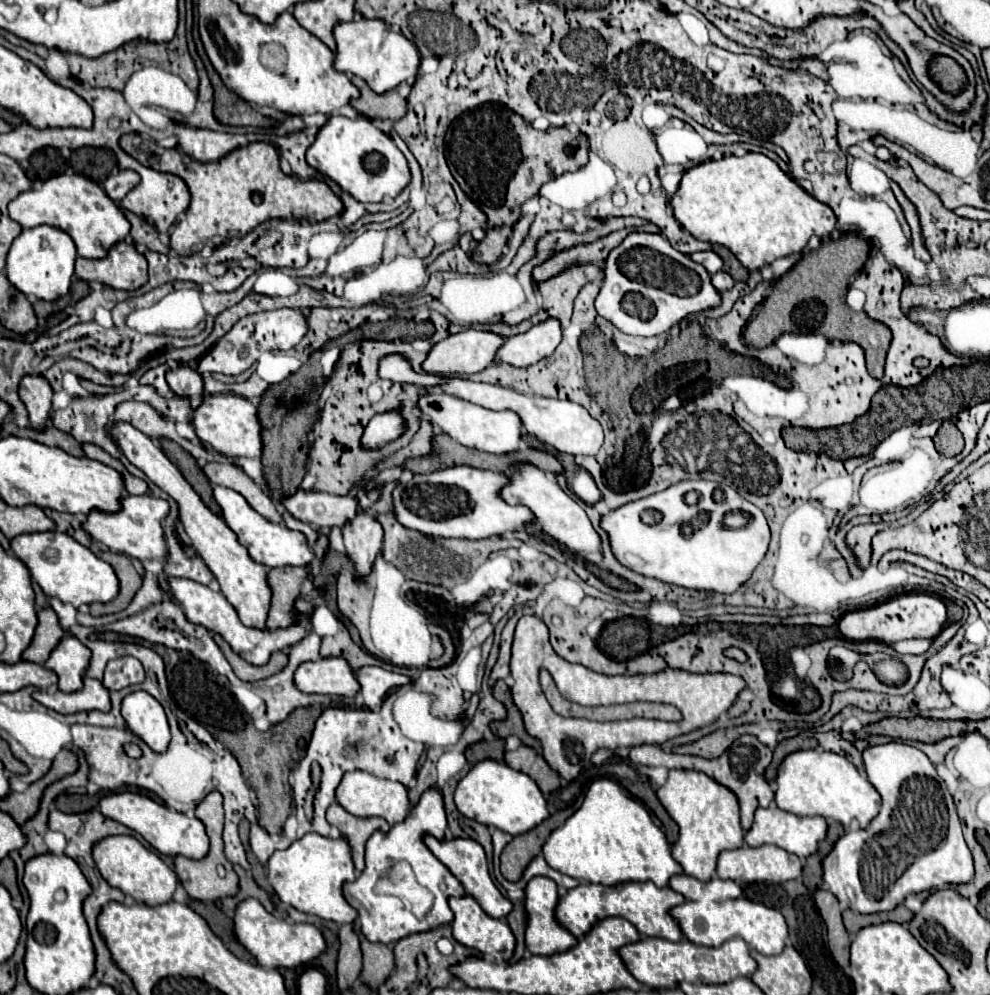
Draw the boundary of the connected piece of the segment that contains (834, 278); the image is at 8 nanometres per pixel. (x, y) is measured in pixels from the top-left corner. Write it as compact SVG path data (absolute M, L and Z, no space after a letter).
M847 234L839 240L823 240L817 250L803 254L801 260L773 284L757 316L747 322L743 330L745 344L753 348L763 348L785 332L821 334L829 342L857 342L865 350L869 374L873 378L881 378L891 342L891 330L885 324L871 320L865 312L851 310L849 322L849 306L845 304L845 292L849 286L847 272L857 272L865 264L867 256L869 242L857 234Z

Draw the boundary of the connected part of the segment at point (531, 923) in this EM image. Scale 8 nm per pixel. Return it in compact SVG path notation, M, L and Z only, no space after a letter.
M537 876L527 882L525 888L525 912L527 912L527 928L525 928L525 946L531 954L555 954L555 952L565 952L569 950L577 940L573 934L569 934L565 928L561 928L555 918L555 906L557 906L559 894L557 894L557 884L551 878Z

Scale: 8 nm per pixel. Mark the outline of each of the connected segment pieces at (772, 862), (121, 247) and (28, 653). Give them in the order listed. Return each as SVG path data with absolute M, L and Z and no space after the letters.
M763 844L757 848L751 846L741 846L735 850L723 850L717 860L717 876L719 878L729 878L735 880L737 884L751 884L751 882L771 882L771 884L781 884L793 878L801 876L801 858L795 854L789 854L787 850L773 846L773 844Z
M117 242L105 258L75 260L75 274L85 282L101 282L117 290L137 290L147 282L147 260L131 242Z
M41 608L37 612L37 620L39 622L35 628L35 636L33 636L31 644L27 646L27 650L21 654L21 660L43 664L49 658L51 650L61 640L63 630L59 628L59 620L57 620L57 614L53 612L53 608Z

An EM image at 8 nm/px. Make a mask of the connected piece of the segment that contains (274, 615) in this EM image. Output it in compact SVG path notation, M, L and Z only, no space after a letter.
M271 568L267 578L269 578L269 588L273 590L271 598L271 608L265 626L269 630L273 628L285 628L289 626L291 614L293 614L293 602L301 594L301 586L305 578L309 576L307 568Z

